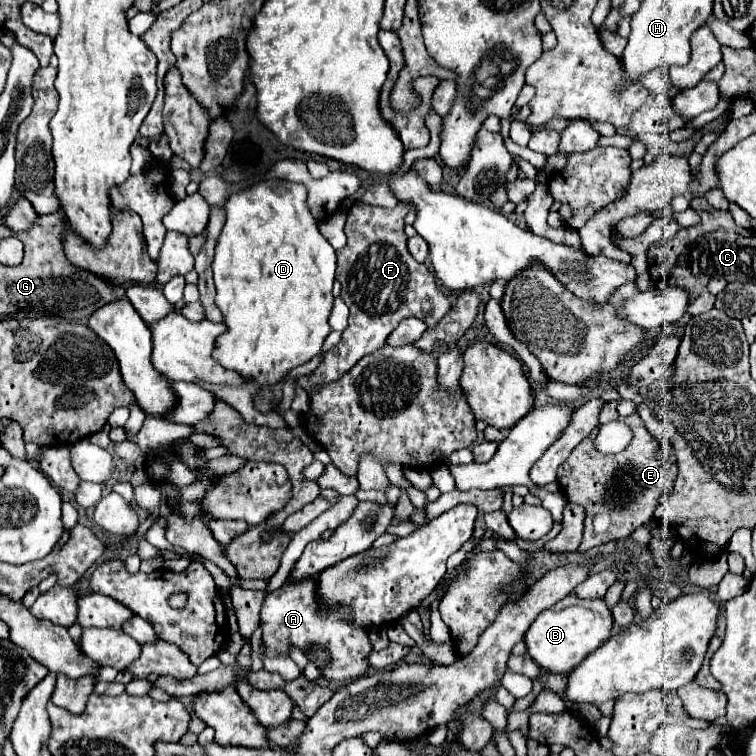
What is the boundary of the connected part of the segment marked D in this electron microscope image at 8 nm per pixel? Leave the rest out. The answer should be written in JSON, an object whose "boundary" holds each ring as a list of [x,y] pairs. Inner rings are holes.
{"boundary":[[[268,179],[238,192],[226,202],[226,224],[220,232],[214,256],[214,302],[224,316],[226,332],[216,338],[214,358],[252,380],[258,388],[278,384],[292,368],[310,362],[322,354],[326,336],[332,332],[328,322],[334,296],[334,248],[318,232],[316,220],[306,206],[306,188],[302,184],[290,184],[282,180]]]}

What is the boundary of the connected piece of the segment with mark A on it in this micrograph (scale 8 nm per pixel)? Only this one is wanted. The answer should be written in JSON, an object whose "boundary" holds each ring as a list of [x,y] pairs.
{"boundary":[[[314,578],[302,580],[296,584],[284,584],[264,598],[260,612],[260,628],[264,634],[264,642],[274,650],[284,650],[288,654],[288,646],[294,644],[306,652],[306,644],[310,642],[326,646],[330,650],[330,664],[322,666],[322,674],[330,680],[350,682],[360,678],[368,670],[366,656],[373,650],[366,630],[358,630],[346,622],[350,618],[350,610],[340,610],[330,618],[318,618],[316,614],[316,598],[314,598]]]}

